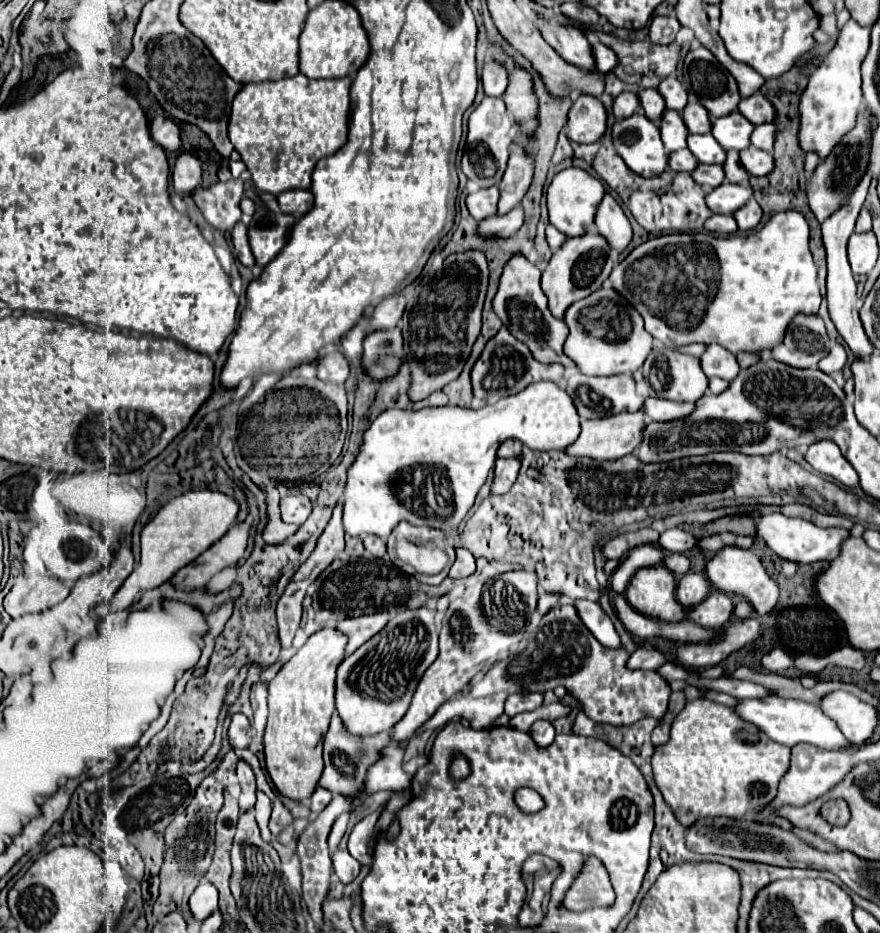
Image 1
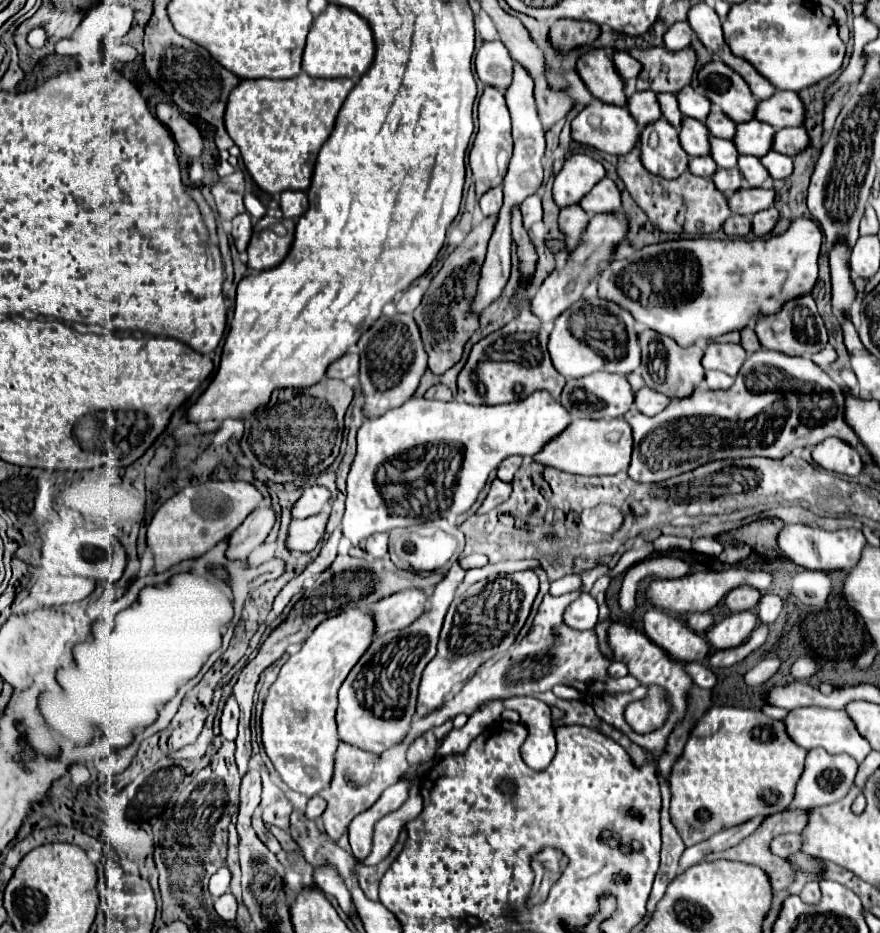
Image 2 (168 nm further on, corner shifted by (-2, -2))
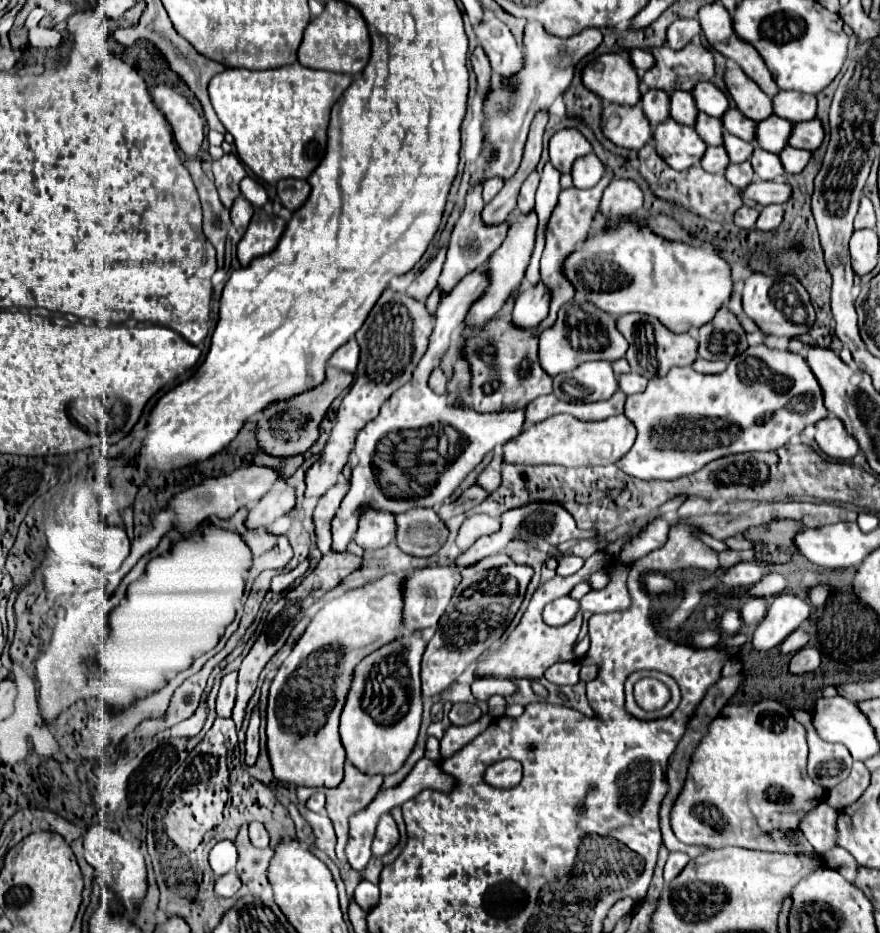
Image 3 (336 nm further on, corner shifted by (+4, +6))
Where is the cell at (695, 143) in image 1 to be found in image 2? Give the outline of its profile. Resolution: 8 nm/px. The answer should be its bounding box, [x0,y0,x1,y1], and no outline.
[709,138,739,168]

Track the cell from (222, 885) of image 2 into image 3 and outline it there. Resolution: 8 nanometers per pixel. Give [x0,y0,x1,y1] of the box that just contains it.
[209,840,239,876]

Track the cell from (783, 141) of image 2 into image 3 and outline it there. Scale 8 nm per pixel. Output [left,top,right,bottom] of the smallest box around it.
[789,118,825,150]

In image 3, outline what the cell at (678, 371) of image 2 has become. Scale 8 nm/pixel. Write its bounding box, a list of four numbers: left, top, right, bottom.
[617,314,697,378]

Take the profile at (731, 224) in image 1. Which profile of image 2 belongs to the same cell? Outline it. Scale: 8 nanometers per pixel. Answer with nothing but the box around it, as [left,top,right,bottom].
[723,214,751,238]

